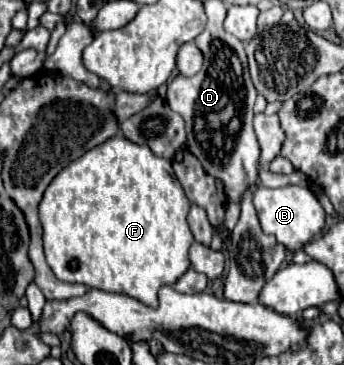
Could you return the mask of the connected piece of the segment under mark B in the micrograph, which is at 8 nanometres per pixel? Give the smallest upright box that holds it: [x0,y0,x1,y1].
[253,185,325,251]

